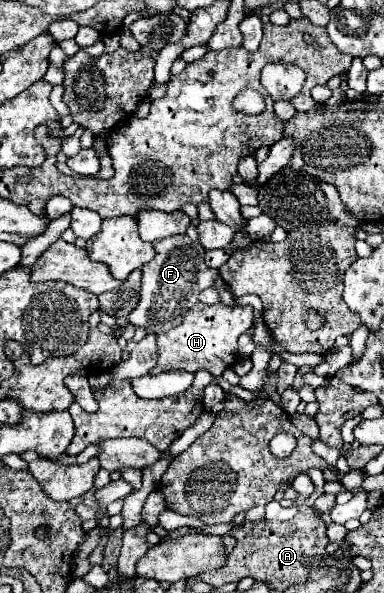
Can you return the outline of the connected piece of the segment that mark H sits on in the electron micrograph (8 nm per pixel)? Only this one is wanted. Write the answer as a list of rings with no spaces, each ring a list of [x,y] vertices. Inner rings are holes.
[[[195,304],[189,308],[183,322],[169,332],[157,336],[157,364],[151,374],[167,372],[167,370],[185,370],[197,372],[207,370],[213,376],[221,376],[225,368],[233,366],[237,358],[237,338],[253,324],[253,308],[251,306],[225,306],[225,304]]]

